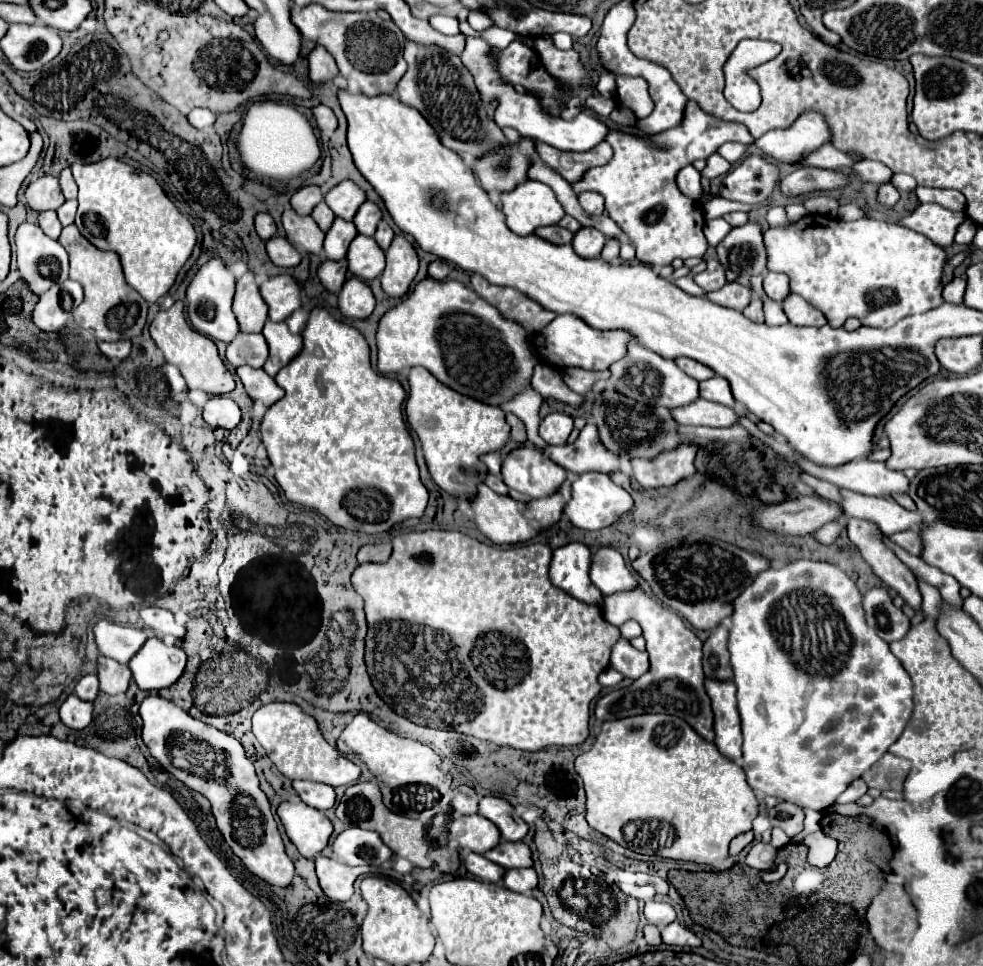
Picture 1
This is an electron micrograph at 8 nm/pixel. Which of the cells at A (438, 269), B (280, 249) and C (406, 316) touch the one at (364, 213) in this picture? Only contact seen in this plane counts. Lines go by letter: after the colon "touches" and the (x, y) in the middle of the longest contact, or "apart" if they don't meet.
A: apart
B: apart
C: apart

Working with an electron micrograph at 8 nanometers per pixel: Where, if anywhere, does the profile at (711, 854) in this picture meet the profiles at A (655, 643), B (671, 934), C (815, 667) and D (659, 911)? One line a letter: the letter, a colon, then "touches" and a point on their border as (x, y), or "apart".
A: touches (665, 713)
B: apart
C: touches (746, 779)
D: apart

